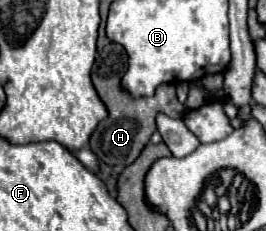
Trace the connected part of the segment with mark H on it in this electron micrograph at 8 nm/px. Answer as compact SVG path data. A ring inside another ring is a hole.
M111 42L97 54L95 66L91 70L93 86L99 94L99 98L105 102L105 106L109 110L109 116L93 132L89 148L99 156L101 162L105 162L109 166L129 166L137 160L137 156L147 146L151 134L157 128L155 126L155 116L159 112L165 112L171 118L175 114L177 114L177 118L183 118L183 104L179 104L179 100L177 100L175 84L159 86L155 96L151 96L151 98L137 98L137 116L135 116L135 98L129 96L129 92L125 92L123 86L121 86L121 78L125 76L127 66L129 66L129 58L127 58L125 48L121 48L121 44L117 44L117 42ZM173 100L177 100L177 106L175 106Z

